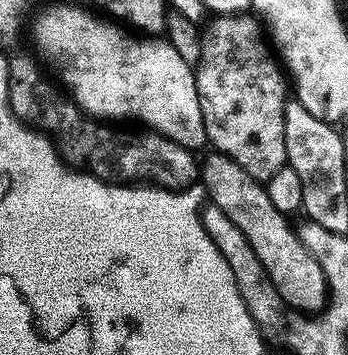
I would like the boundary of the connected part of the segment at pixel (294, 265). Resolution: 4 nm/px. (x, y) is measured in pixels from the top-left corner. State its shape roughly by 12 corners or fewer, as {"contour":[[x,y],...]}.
{"contour":[[225,154],[199,166],[282,303],[310,316],[323,268],[268,189]]}

